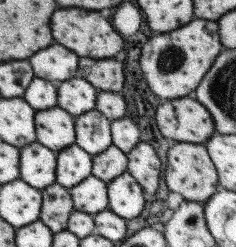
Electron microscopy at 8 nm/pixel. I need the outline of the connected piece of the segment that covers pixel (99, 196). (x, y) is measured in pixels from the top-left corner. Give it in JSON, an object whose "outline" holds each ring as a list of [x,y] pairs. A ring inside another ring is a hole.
{"outline":[[[91,175],[77,183],[76,186],[70,187],[68,193],[74,209],[87,214],[105,210],[107,207],[106,187],[106,182]]]}

